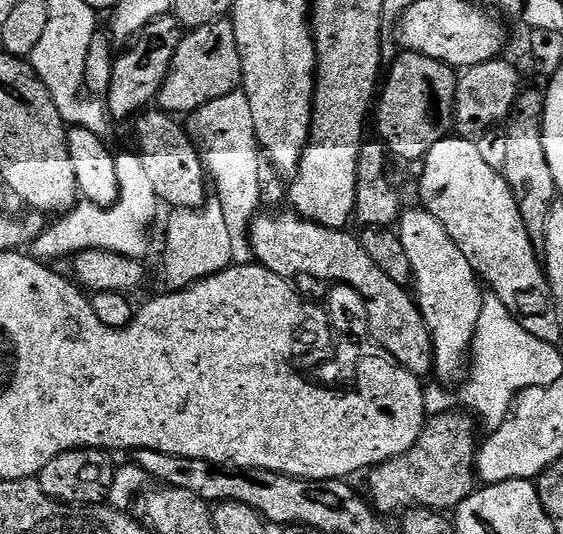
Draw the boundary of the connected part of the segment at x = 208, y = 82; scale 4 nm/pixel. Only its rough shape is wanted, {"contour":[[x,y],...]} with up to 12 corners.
{"contour":[[231,18],[193,27],[162,81],[177,117],[241,90]]}

